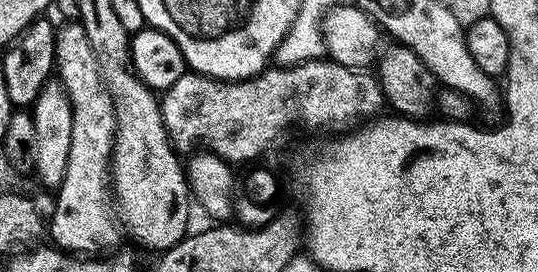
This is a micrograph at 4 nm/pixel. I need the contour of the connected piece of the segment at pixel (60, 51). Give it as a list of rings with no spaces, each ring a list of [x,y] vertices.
[[[78,21],[62,23],[55,33],[55,72],[68,96],[72,113],[69,159],[62,184],[57,187],[51,218],[51,239],[65,252],[93,256],[110,250],[123,232],[111,205],[110,161],[115,139],[115,109],[103,85],[89,39]]]

